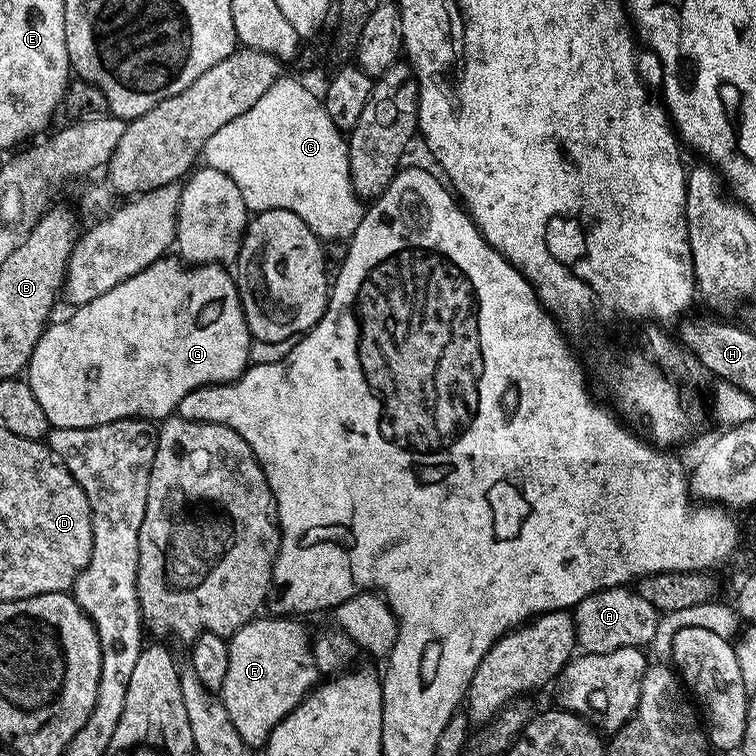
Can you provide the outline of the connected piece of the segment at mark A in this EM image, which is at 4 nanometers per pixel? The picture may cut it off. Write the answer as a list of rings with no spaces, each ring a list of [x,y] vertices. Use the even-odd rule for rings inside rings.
[[[628,586],[607,588],[590,594],[574,609],[576,642],[584,652],[606,654],[619,648],[643,649],[656,636],[661,617],[656,608]]]

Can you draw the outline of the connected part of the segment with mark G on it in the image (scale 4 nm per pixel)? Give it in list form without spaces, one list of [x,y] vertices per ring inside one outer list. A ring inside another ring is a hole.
[[[161,258],[155,265],[142,270],[139,276],[126,278],[123,284],[114,286],[98,300],[77,307],[76,316],[64,320],[61,324],[49,323],[44,335],[36,344],[34,354],[30,358],[26,369],[27,384],[37,396],[42,410],[52,428],[89,428],[98,426],[106,420],[151,420],[163,422],[179,409],[180,398],[193,388],[202,388],[205,384],[216,381],[231,382],[246,368],[246,350],[253,342],[252,336],[246,330],[242,302],[238,299],[235,279],[230,275],[229,269],[224,266],[182,266],[179,259]]]

